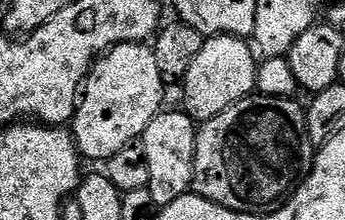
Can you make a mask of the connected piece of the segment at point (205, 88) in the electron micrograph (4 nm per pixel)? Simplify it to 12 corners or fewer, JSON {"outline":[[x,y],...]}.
{"outline":[[206,38],[183,81],[200,125],[254,94],[244,38]]}

